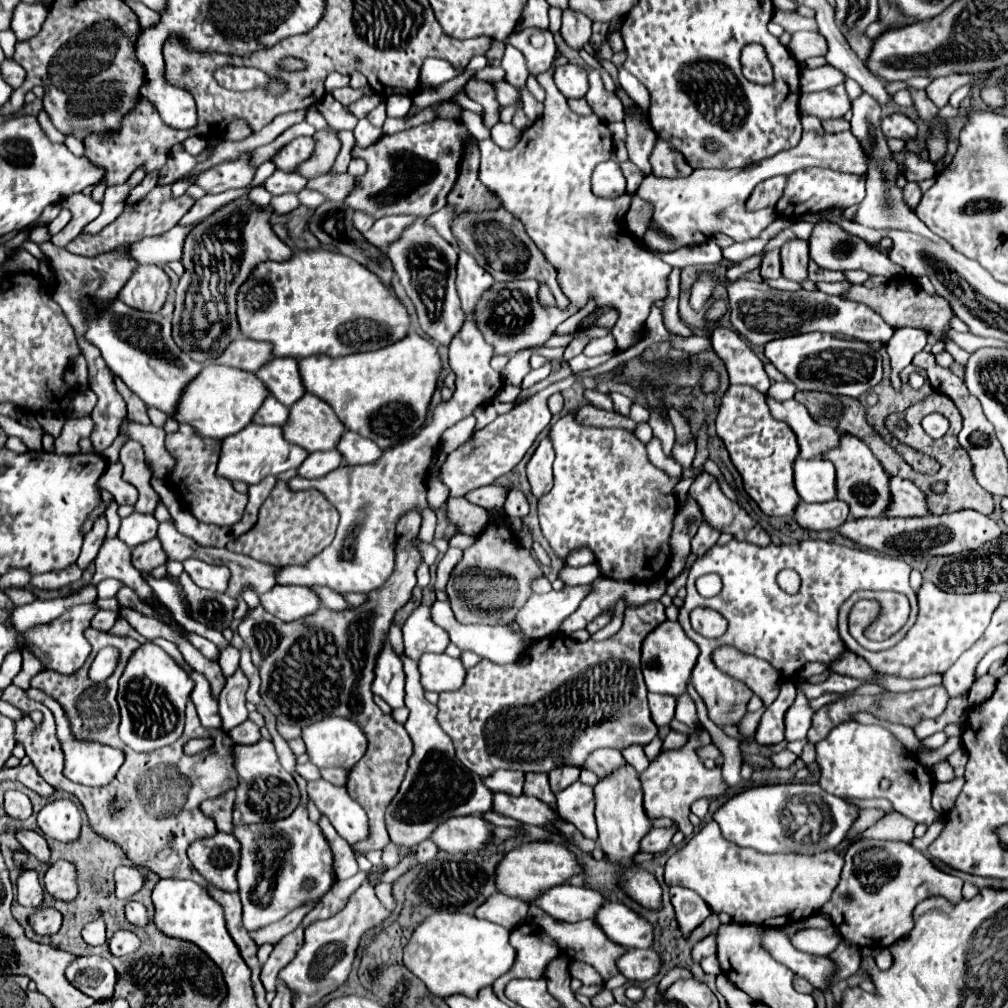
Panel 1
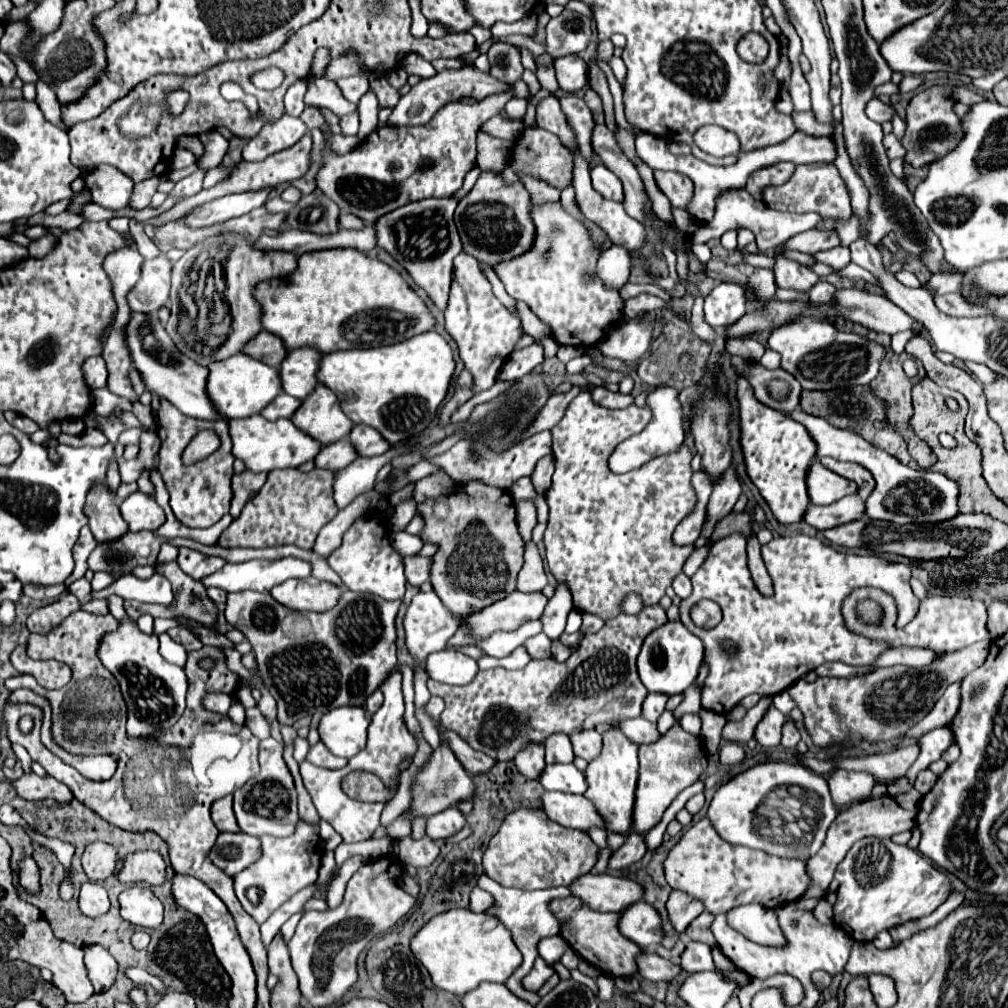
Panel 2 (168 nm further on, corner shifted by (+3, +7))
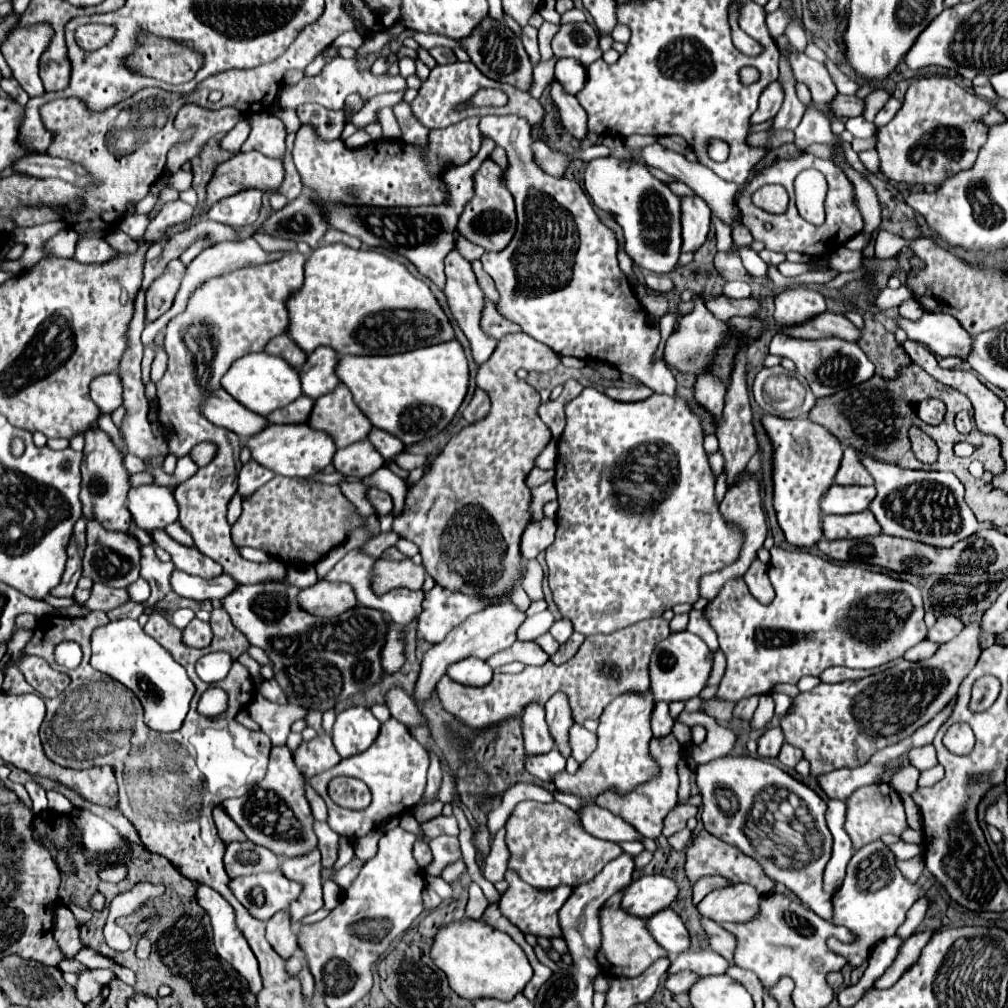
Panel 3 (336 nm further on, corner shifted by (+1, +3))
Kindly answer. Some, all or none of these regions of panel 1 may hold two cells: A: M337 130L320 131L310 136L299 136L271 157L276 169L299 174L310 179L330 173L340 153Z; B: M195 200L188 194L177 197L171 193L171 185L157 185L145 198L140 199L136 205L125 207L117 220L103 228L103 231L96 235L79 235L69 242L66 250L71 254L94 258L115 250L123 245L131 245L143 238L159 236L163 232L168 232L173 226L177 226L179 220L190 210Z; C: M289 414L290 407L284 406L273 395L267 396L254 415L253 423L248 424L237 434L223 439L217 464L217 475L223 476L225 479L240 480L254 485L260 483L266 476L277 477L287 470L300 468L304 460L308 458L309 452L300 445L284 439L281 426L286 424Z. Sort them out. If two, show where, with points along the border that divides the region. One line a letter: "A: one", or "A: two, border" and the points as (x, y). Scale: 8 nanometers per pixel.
A: two, border (312, 137), (314, 151), (295, 169), (295, 172)
B: one
C: two, border (253, 423), (267, 424), (280, 426)

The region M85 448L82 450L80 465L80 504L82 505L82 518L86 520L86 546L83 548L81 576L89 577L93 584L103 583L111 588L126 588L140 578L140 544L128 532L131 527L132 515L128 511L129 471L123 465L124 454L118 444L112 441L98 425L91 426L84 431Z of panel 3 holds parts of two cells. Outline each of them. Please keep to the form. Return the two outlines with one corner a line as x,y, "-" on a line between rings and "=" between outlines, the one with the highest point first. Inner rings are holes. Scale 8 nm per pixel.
98,425
84,431
84,438
85,448
82,450
80,465
82,518
99,521
107,530
128,532
132,521
131,512
128,511
128,494
132,488
129,471
123,465
124,454
110,435
=
86,520
86,546
80,569
81,576
89,577
93,584
126,588
140,578
140,544
129,532
107,530
99,521

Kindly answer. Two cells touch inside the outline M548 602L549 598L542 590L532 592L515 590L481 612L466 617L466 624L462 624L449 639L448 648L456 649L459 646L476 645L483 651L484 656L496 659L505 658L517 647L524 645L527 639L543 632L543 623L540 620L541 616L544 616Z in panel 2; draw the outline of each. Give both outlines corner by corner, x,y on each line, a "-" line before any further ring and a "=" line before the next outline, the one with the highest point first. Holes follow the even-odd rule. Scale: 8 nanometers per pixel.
515,590
481,612
466,617
466,624
462,624
453,637
449,639
448,648
456,649
459,646
474,646
476,640
487,637
493,632
515,630
528,621
541,620
548,602
549,598
544,595
542,590
532,592
=
540,620
528,621
515,630
493,632
476,640
475,645
483,651
484,656
501,659
510,655
520,645
524,645
527,639
542,632
543,623

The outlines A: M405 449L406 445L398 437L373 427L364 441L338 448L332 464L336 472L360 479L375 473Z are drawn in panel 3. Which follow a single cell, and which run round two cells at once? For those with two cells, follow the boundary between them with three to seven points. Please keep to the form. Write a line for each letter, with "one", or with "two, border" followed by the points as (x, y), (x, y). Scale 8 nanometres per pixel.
A: two, border (367, 438), (376, 450), (385, 462)

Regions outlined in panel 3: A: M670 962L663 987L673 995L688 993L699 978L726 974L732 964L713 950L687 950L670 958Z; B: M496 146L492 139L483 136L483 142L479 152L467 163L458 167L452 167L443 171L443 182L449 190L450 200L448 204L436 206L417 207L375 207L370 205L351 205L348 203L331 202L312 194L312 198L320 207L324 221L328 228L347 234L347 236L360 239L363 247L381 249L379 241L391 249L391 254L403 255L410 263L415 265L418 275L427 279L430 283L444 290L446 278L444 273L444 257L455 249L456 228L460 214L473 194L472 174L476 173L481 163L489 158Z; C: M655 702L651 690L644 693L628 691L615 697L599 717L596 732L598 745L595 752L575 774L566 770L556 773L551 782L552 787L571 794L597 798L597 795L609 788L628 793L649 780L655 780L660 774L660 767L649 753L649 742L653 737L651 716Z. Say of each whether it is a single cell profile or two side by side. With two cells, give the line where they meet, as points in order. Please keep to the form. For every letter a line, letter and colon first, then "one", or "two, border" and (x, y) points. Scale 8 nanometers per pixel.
A: two, border (666, 976), (688, 969), (693, 970), (700, 977)
B: one
C: one

